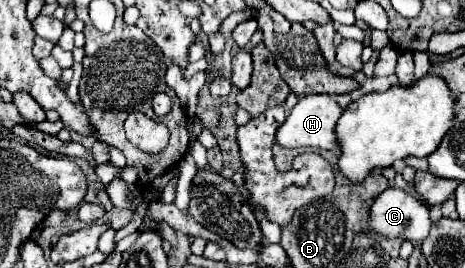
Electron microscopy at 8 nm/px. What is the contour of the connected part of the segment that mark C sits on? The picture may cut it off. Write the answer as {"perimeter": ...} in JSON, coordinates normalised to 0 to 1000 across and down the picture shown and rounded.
{"perimeter":[[[837,698],[806,743],[794,840],[824,884],[867,884],[901,914],[927,854],[927,817],[910,750],[867,705]]]}

